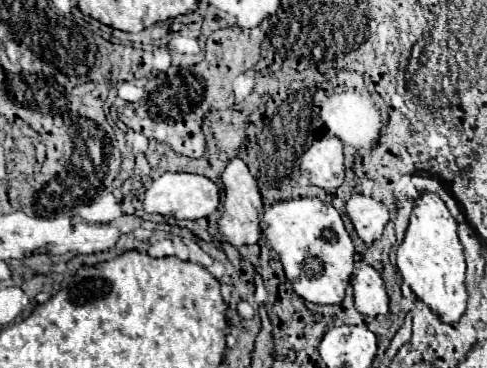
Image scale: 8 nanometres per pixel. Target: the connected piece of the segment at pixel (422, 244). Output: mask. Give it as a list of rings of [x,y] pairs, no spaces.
[[[425,191],[415,199],[409,227],[405,231],[403,243],[397,249],[397,267],[411,291],[423,303],[427,303],[441,317],[441,321],[459,321],[467,303],[465,257],[461,241],[457,237],[457,223],[439,195]]]

